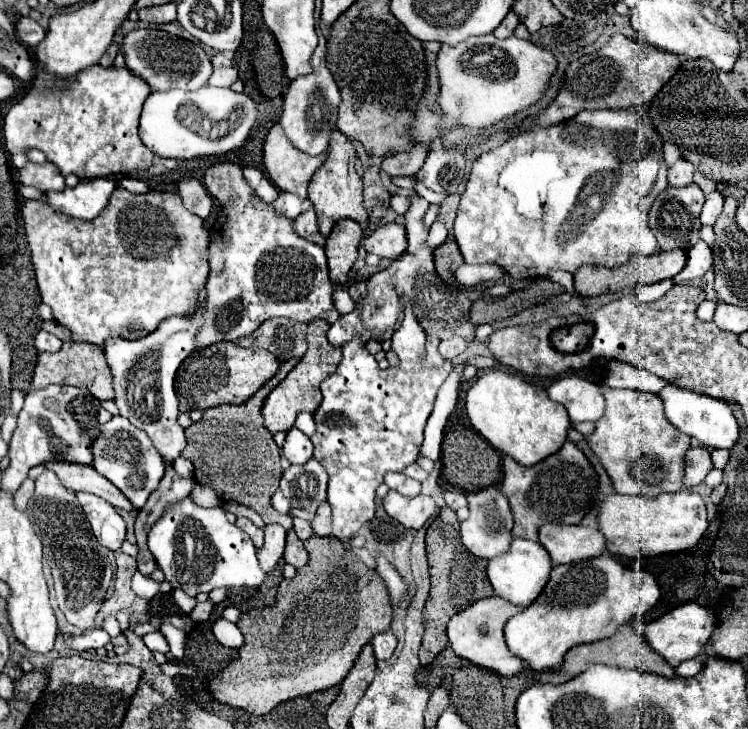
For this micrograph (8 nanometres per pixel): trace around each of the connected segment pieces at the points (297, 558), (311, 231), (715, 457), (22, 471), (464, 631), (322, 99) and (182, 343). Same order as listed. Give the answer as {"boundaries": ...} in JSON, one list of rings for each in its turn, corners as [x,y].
{"boundaries":[[[[288,530],[284,560],[286,560],[288,564],[292,564],[294,568],[302,568],[302,566],[308,562],[308,552],[304,550],[304,544],[302,544],[302,540],[296,536],[294,530]]],[[[308,210],[308,212],[300,214],[294,220],[294,228],[302,238],[306,238],[306,240],[310,240],[310,242],[314,242],[318,246],[326,246],[326,238],[318,230],[318,222],[316,222],[316,212],[314,210]]],[[[715,449],[711,452],[714,467],[723,470],[729,461],[730,452],[726,449]]],[[[82,386],[30,390],[10,440],[10,466],[2,472],[2,490],[16,492],[28,478],[28,470],[44,462],[80,462],[92,466],[92,442],[100,436],[100,426],[110,418],[112,414],[102,408],[102,402]]],[[[490,596],[490,598],[474,602],[470,608],[456,614],[456,618],[452,618],[448,622],[448,640],[450,640],[454,654],[460,658],[466,658],[468,662],[472,662],[480,668],[496,672],[502,678],[512,678],[512,676],[520,674],[524,664],[520,662],[520,658],[510,654],[508,646],[504,642],[504,634],[502,634],[504,624],[520,610],[522,610],[520,606],[514,606],[500,596]]],[[[316,10],[316,32],[320,38],[318,48],[312,54],[312,72],[308,76],[296,78],[286,96],[284,96],[284,108],[282,108],[282,118],[280,126],[284,128],[288,140],[302,152],[310,156],[322,156],[328,150],[328,138],[332,130],[336,130],[336,118],[338,118],[338,108],[340,108],[340,90],[326,66],[326,38],[320,32],[320,22],[318,22],[318,10]]],[[[206,290],[200,292],[200,306],[192,318],[168,318],[164,320],[156,332],[140,338],[140,340],[124,340],[110,338],[104,344],[104,352],[108,358],[108,366],[114,374],[116,386],[116,406],[120,416],[128,418],[136,428],[144,430],[156,450],[164,458],[164,462],[174,462],[180,452],[186,448],[184,428],[178,424],[178,396],[174,390],[174,376],[182,360],[194,350],[194,334],[202,326]]]]}

